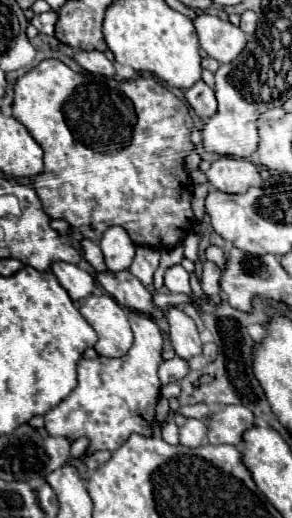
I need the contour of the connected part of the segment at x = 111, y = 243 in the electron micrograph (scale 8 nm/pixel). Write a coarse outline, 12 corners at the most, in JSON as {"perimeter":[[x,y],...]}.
{"perimeter":[[110,226],[100,240],[112,272],[128,270],[136,252],[122,226]]}

